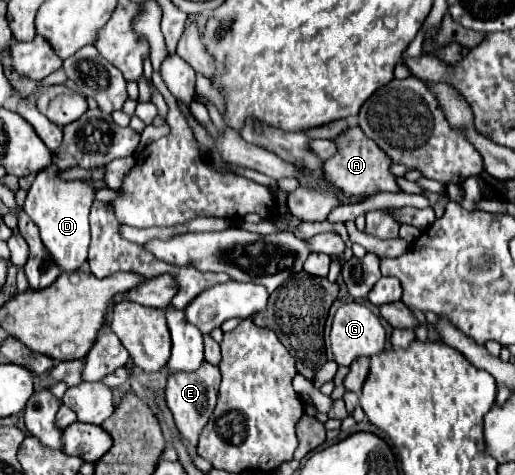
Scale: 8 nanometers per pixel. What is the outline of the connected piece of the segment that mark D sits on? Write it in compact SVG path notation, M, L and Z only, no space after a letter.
M54 164L42 174L38 174L28 190L24 212L32 218L32 222L40 230L40 238L44 248L50 252L54 264L62 272L76 272L86 262L88 244L90 244L90 228L88 214L94 202L94 188L80 180L58 180L58 168Z

